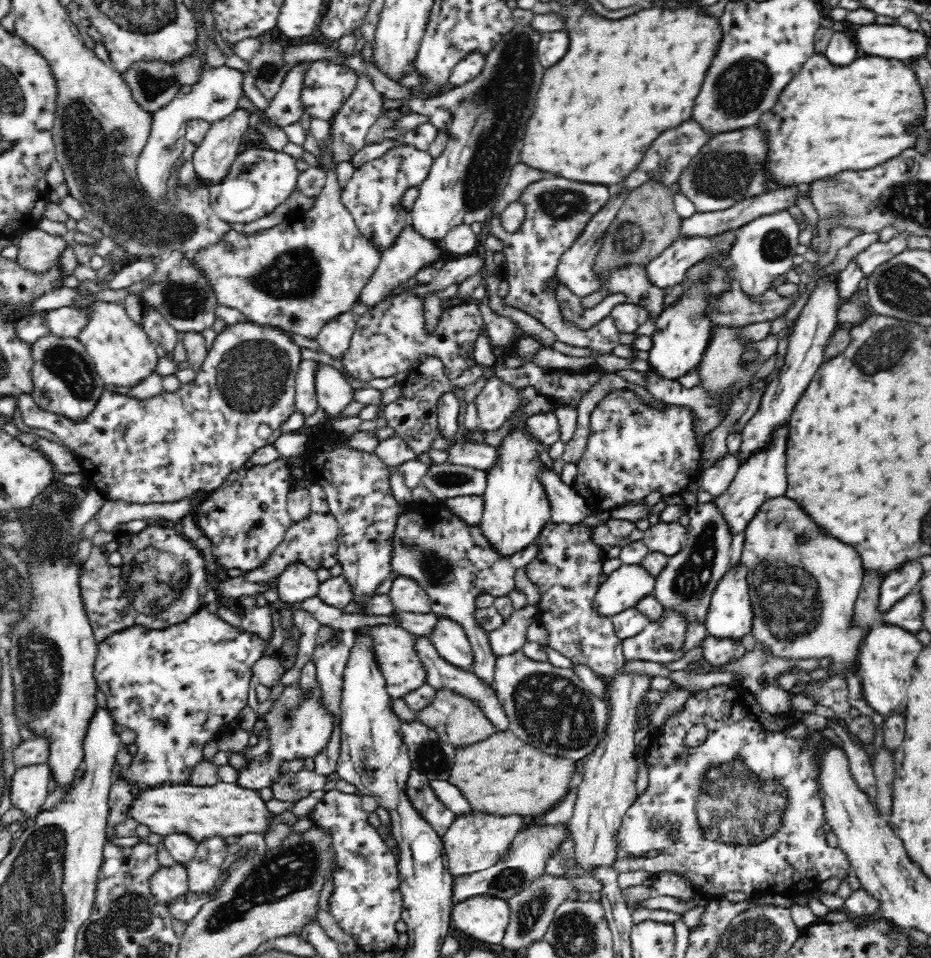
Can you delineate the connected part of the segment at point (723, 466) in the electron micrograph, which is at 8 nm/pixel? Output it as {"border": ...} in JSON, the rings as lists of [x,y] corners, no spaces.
{"border":[[[737,453],[726,455],[716,461],[713,465],[707,466],[702,476],[700,487],[704,488],[713,497],[724,494],[740,468]]]}

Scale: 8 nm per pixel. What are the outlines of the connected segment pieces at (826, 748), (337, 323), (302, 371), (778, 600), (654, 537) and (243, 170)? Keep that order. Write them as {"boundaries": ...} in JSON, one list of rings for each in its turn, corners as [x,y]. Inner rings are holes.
{"boundaries":[[[[728,685],[728,686],[714,686],[713,688],[708,688],[708,690],[696,692],[696,693],[689,693],[688,698],[686,698],[686,702],[682,704],[682,708],[680,710],[674,710],[666,720],[664,720],[664,724],[657,727],[657,729],[653,730],[654,734],[650,734],[648,738],[648,747],[646,748],[644,752],[644,757],[642,760],[645,761],[646,766],[648,767],[648,786],[646,786],[646,790],[644,790],[644,793],[642,795],[638,795],[633,801],[632,806],[626,810],[626,813],[624,814],[624,818],[621,822],[621,826],[618,829],[617,832],[617,839],[616,839],[616,848],[615,848],[615,858],[612,859],[609,862],[609,865],[620,875],[620,874],[631,874],[631,873],[640,873],[644,872],[644,876],[647,879],[648,883],[651,883],[654,881],[658,876],[662,876],[662,874],[667,874],[670,876],[670,874],[673,874],[674,876],[681,876],[684,878],[684,880],[691,886],[691,888],[695,891],[695,895],[701,902],[704,902],[705,906],[710,904],[710,902],[720,901],[723,900],[726,896],[726,894],[730,894],[732,892],[740,892],[744,893],[748,896],[748,898],[756,898],[756,897],[762,897],[766,896],[766,894],[783,894],[788,896],[794,896],[796,894],[799,895],[806,895],[811,892],[815,892],[816,890],[819,890],[820,884],[822,882],[828,882],[828,880],[838,880],[838,882],[844,882],[846,878],[850,878],[852,876],[852,863],[850,863],[850,859],[848,859],[848,855],[844,853],[844,851],[840,847],[832,847],[828,845],[828,840],[826,840],[826,830],[824,830],[824,824],[827,824],[827,810],[825,809],[825,800],[824,800],[824,791],[822,790],[822,768],[820,766],[820,763],[818,763],[818,760],[816,758],[817,756],[817,750],[820,750],[820,756],[819,758],[824,757],[825,755],[829,754],[829,751],[834,748],[838,748],[835,746],[834,743],[832,743],[828,738],[825,738],[823,736],[817,736],[819,732],[817,730],[812,730],[804,720],[806,720],[806,716],[808,714],[798,714],[798,712],[794,712],[794,709],[789,709],[786,712],[773,714],[773,712],[767,712],[761,706],[761,698],[759,698],[758,694],[755,694],[755,692],[752,692],[751,690],[748,690],[748,688],[741,685]],[[748,702],[756,702],[756,712],[754,710],[750,710],[748,708]],[[698,724],[702,724],[702,726],[706,726],[708,728],[708,738],[704,742],[704,744],[697,748],[690,748],[690,746],[686,746],[686,735],[688,734],[688,731],[690,728],[694,728],[694,726],[698,726]],[[649,850],[655,850],[657,851],[657,855],[654,856],[654,858],[629,858],[629,856],[634,853],[634,855],[639,855],[641,852],[649,851]]],[[[346,312],[330,322],[331,324],[327,325],[316,338],[318,350],[330,356],[332,360],[344,360],[356,331],[356,319],[353,312]]],[[[302,359],[295,372],[295,395],[293,412],[300,414],[304,420],[316,414],[317,400],[313,393],[313,368],[316,362]]],[[[782,494],[766,499],[744,527],[739,566],[745,570],[755,614],[752,634],[756,636],[759,645],[770,646],[771,654],[784,658],[816,656],[823,660],[820,661],[820,667],[824,665],[829,676],[843,671],[844,662],[854,662],[864,634],[859,630],[848,630],[848,623],[865,574],[855,550],[848,550],[848,546],[840,546],[840,542],[836,542],[834,538],[820,534],[820,530],[816,530],[816,526],[808,522],[808,516],[796,502]],[[830,657],[833,658],[831,664],[827,661]]],[[[658,522],[645,530],[642,541],[649,552],[659,552],[671,557],[683,549],[687,538],[688,528],[679,522]]],[[[247,148],[232,164],[228,176],[220,184],[208,185],[211,207],[226,223],[250,224],[272,213],[285,204],[297,190],[297,178],[301,173],[296,158],[274,149]]]]}

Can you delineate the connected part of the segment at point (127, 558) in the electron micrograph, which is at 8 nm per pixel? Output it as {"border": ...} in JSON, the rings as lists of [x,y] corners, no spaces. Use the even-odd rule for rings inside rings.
{"border":[[[147,526],[138,534],[120,532],[111,542],[92,546],[82,570],[80,584],[84,606],[99,643],[132,626],[162,630],[184,622],[203,607],[202,599],[207,590],[204,557],[177,528]],[[112,552],[120,552],[123,556],[119,566],[108,563]]]}

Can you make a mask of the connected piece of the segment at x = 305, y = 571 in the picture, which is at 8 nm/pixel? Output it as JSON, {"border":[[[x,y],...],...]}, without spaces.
{"border":[[[296,561],[287,564],[279,572],[277,581],[280,604],[291,605],[313,597],[320,583],[316,571],[306,563]]]}

